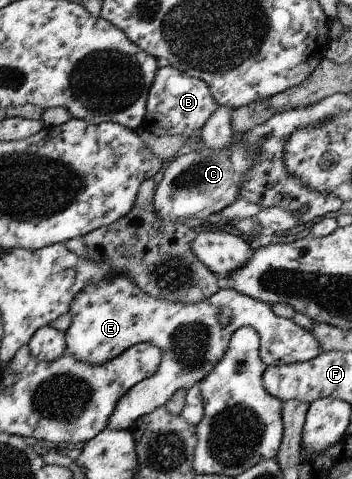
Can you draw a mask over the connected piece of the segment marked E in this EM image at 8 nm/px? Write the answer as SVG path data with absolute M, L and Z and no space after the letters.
M118 274L113 279L108 279L107 276L105 281L86 285L73 298L68 312L72 317L72 322L64 331L66 343L64 355L72 355L78 361L89 365L103 366L104 363L138 343L150 343L161 350L161 361L156 372L129 388L126 394L117 400L113 414L108 419L108 429L131 430L137 418L154 412L158 407L165 406L177 390L188 390L210 373L227 351L231 334L241 326L251 326L258 332L261 346L260 356L266 366L303 363L316 358L321 353L321 348L314 335L304 330L292 319L276 316L270 307L270 304L253 299L230 287L220 287L216 294L210 295L199 303L173 303L147 295L126 275Z

